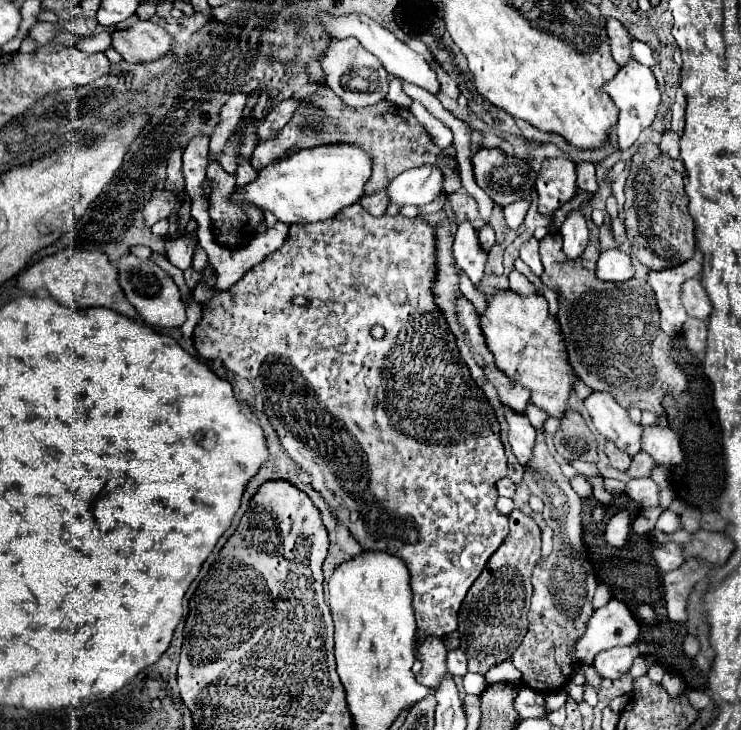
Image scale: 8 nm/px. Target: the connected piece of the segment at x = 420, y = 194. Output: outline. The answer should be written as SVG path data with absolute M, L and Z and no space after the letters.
M419 166L399 174L389 186L387 192L391 196L391 204L429 204L443 194L443 174L439 166Z

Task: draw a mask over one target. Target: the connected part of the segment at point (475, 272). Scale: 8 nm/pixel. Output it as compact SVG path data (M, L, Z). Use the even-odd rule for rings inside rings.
M469 222L459 224L459 228L455 232L453 256L455 256L457 264L463 268L463 272L469 276L473 286L479 286L481 278L483 278L483 268L485 268L487 254L481 250L477 232L471 228Z

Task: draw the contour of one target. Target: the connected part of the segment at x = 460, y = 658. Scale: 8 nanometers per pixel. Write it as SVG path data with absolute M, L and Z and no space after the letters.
M457 648L457 650L449 650L447 654L447 668L453 676L463 678L467 674L467 656Z

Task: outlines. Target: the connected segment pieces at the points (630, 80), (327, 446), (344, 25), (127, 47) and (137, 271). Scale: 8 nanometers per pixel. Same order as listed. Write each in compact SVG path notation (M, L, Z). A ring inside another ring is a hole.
M631 62L631 64L623 66L619 70L619 74L611 82L605 84L605 90L609 92L609 96L613 98L615 106L619 108L619 124L617 124L618 145L619 150L625 152L637 142L639 134L653 124L653 120L655 120L655 116L659 112L661 90L657 86L657 80L655 80L653 72L647 66L639 64L639 62Z
M353 204L325 222L317 222L313 226L289 226L289 236L283 248L275 250L263 262L247 270L245 276L229 290L217 290L209 302L201 304L201 322L195 326L193 332L193 346L203 358L221 360L227 370L247 378L253 384L255 392L263 396L265 414L269 416L289 458L309 474L311 488L317 490L321 498L329 504L329 508L335 510L335 518L343 522L343 526L347 526L347 530L361 544L361 548L393 554L407 564L407 570L411 574L413 606L417 618L417 646L429 636L445 638L457 630L457 610L467 590L477 580L491 554L509 534L507 516L499 514L495 508L495 502L499 498L497 480L507 476L507 456L503 452L503 442L499 436L501 428L483 390L473 382L469 368L465 366L457 350L455 336L451 334L447 320L435 302L435 274L437 254L435 230L431 224L427 224L423 218L409 220L401 214L375 218L359 204ZM295 296L305 296L309 300L309 306L295 306L291 302ZM375 324L385 328L385 336L381 340L371 336L371 328Z
M321 14L319 16L319 24L329 34L333 34L333 38L347 38L347 36L357 38L369 52L373 52L381 60L381 64L385 66L385 70L389 74L393 74L393 76L397 76L397 78L401 78L401 80L405 80L409 84L415 84L415 86L419 86L419 88L423 88L423 90L427 90L427 92L437 96L437 92L439 92L439 78L437 78L435 70L429 66L429 62L423 56L419 56L417 52L413 52L407 44L397 40L381 24L377 24L371 18L361 16L361 14L347 14L347 16L341 16L341 18L335 18L331 14Z
M135 22L111 34L111 46L125 62L151 62L171 50L169 34L155 22Z
M125 254L125 258L119 258L117 262L119 270L119 286L123 288L127 300L133 304L141 320L149 326L157 328L173 328L181 326L185 322L185 306L181 302L181 292L175 286L175 282L151 260L139 260L133 254Z

